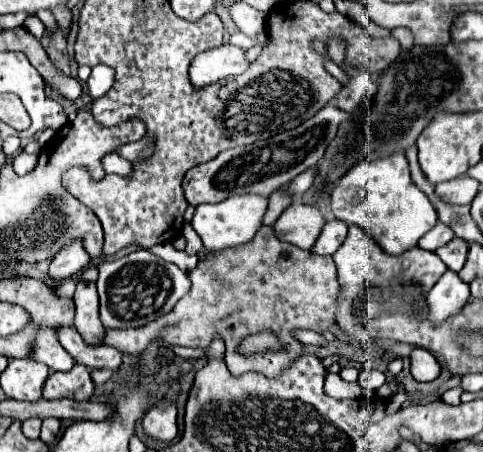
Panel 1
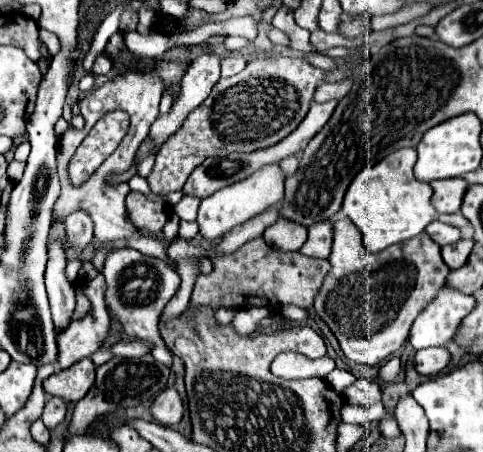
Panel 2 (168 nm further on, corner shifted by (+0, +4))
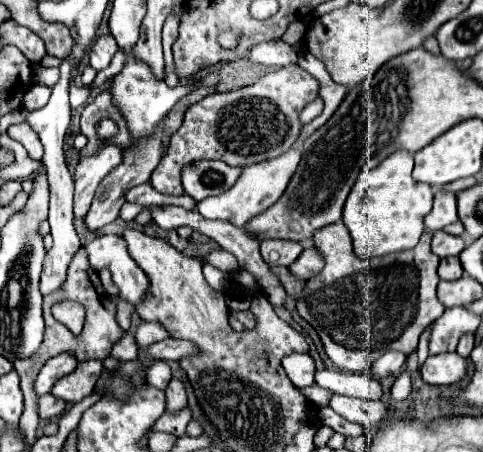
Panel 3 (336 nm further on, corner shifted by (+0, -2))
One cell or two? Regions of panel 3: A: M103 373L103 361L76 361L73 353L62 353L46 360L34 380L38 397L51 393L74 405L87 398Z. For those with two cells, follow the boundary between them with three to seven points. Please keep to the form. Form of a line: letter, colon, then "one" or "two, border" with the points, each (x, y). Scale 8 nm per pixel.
A: two, border (78, 361), (71, 371), (62, 375), (51, 386), (51, 392)

